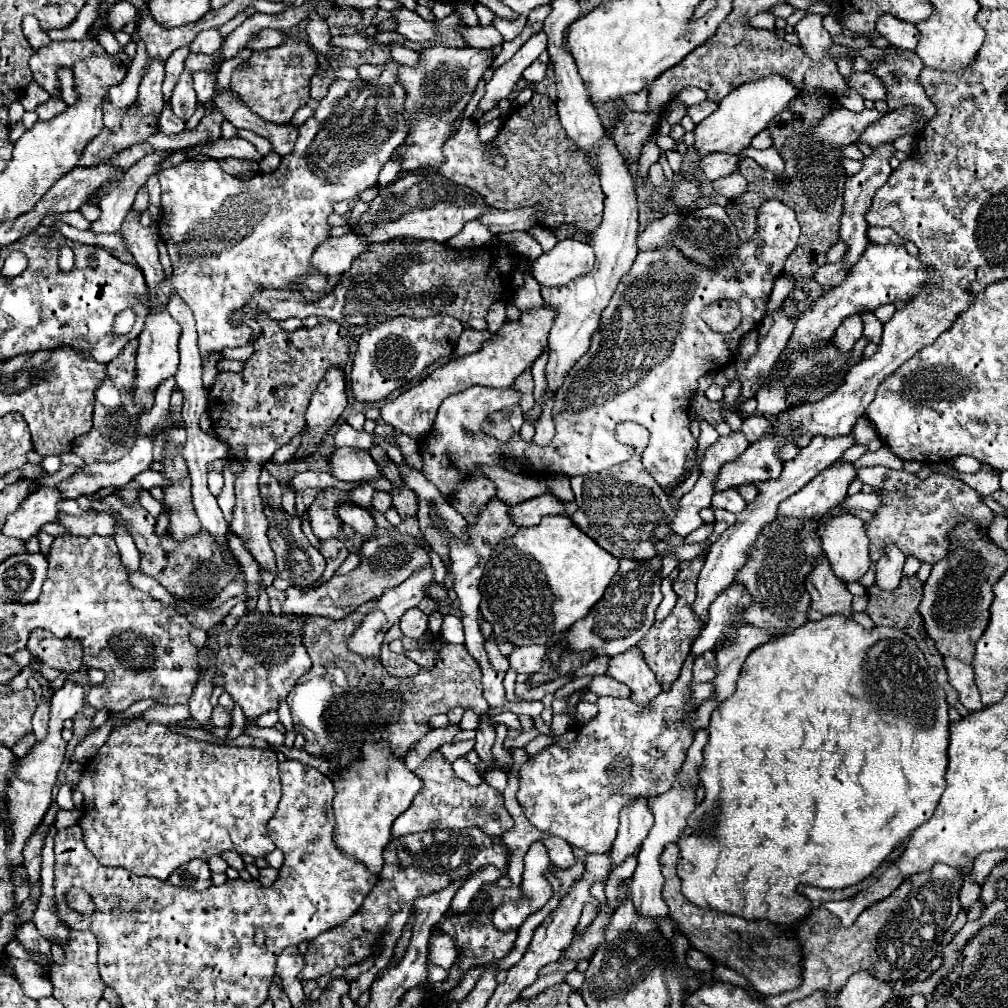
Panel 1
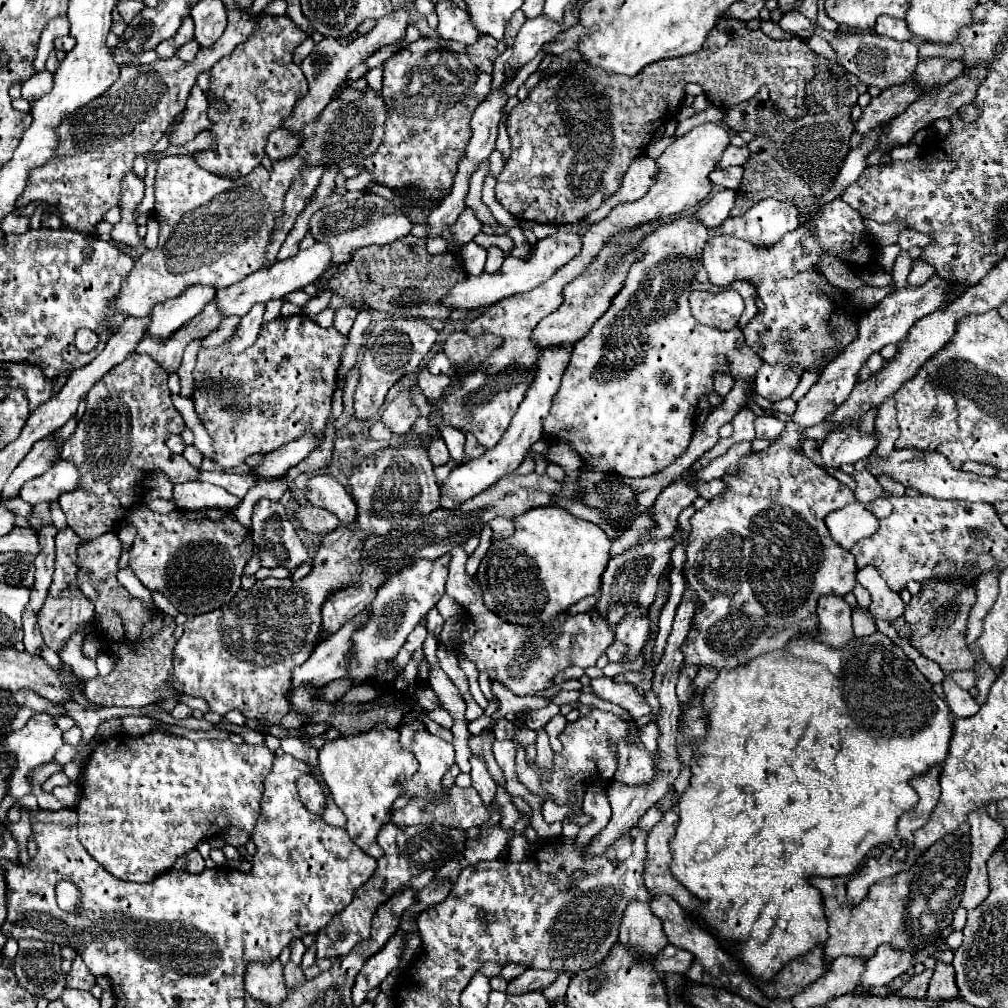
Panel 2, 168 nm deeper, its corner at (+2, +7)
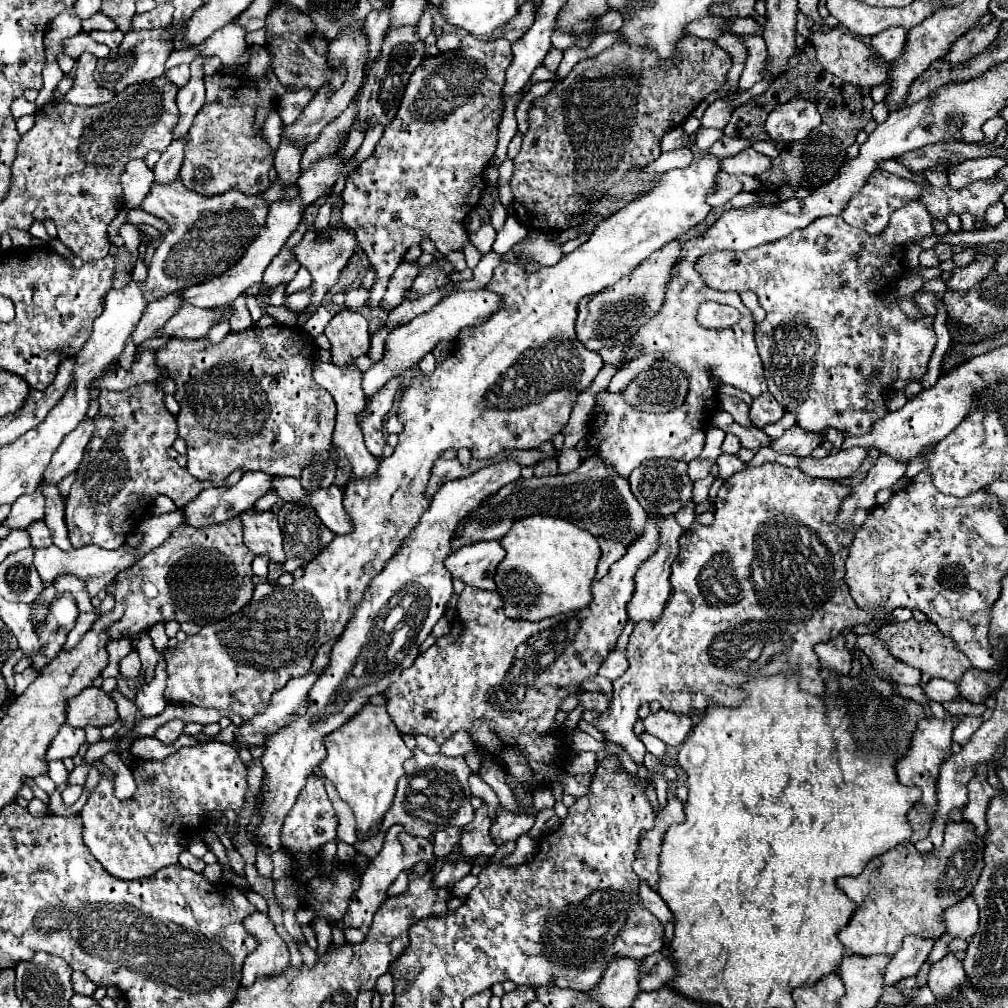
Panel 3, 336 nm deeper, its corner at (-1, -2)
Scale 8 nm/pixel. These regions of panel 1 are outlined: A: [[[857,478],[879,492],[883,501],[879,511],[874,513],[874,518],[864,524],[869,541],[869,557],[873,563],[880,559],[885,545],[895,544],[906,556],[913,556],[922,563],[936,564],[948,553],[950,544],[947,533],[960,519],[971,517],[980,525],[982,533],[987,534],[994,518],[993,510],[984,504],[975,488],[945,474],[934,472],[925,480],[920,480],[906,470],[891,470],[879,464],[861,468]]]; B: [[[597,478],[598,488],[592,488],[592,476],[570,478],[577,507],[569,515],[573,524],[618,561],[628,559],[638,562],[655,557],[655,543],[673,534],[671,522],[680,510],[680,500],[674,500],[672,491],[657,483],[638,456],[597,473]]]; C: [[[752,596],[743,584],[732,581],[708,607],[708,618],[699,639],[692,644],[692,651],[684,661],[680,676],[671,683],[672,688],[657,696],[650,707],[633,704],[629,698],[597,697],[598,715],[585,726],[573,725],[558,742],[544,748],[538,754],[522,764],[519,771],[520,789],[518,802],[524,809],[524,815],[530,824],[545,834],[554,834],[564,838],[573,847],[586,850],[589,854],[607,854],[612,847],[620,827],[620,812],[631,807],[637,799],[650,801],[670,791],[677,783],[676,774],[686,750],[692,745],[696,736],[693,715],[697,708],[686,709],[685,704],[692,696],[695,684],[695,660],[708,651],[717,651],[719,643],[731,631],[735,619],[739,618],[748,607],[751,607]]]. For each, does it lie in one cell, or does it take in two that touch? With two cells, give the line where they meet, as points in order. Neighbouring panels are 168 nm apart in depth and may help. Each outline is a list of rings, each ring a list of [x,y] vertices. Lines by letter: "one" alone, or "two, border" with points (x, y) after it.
A: one
B: one
C: one

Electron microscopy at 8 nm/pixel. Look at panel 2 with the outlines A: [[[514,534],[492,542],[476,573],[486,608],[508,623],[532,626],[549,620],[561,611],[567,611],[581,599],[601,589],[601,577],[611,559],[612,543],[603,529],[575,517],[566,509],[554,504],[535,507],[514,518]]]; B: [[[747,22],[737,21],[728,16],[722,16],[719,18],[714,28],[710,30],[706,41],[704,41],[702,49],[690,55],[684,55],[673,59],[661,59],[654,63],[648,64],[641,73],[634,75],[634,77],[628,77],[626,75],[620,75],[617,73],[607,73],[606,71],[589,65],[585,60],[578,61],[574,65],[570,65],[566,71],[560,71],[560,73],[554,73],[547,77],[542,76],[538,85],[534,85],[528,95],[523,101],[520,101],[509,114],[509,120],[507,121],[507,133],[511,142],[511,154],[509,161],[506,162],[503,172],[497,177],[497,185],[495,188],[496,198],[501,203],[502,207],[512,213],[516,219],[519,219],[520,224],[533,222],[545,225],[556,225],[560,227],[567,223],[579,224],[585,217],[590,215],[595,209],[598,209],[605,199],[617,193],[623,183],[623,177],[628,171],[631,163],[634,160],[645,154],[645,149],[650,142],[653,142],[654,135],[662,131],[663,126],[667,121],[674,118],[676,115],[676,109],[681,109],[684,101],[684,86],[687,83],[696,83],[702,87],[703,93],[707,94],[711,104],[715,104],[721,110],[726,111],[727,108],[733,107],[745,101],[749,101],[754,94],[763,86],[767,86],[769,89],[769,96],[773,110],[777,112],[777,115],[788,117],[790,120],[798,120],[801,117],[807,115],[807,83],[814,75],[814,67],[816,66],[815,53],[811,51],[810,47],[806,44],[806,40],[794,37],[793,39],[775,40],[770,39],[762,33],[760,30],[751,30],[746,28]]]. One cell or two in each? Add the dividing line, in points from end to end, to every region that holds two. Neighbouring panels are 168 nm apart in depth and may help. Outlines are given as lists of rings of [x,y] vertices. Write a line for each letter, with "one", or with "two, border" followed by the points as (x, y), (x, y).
A: one
B: one

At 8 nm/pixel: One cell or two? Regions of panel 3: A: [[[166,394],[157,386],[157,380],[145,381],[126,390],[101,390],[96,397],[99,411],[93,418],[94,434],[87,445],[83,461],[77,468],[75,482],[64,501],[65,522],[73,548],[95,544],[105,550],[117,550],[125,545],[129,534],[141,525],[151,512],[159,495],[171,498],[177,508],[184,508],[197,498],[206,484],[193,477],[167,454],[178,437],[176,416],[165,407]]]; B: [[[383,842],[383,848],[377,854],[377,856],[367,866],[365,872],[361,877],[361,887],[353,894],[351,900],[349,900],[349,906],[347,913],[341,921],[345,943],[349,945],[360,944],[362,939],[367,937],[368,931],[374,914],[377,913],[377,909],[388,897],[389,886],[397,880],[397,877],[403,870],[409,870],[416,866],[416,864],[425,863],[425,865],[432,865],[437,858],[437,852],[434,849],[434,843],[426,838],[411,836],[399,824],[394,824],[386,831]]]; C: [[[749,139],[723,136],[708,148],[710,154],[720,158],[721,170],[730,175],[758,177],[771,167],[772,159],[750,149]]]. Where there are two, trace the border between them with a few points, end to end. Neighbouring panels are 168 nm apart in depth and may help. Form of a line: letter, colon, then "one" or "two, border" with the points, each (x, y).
A: one
B: one
C: two, border (749, 149), (743, 149), (739, 153), (724, 157), (721, 160)

